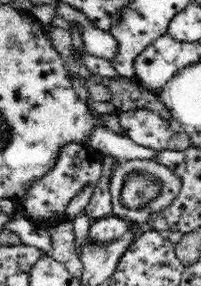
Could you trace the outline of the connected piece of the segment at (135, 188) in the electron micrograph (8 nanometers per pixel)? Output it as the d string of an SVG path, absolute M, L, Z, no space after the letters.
M131 172L121 191L121 204L127 209L139 209L149 205L162 191L162 184L147 172Z

